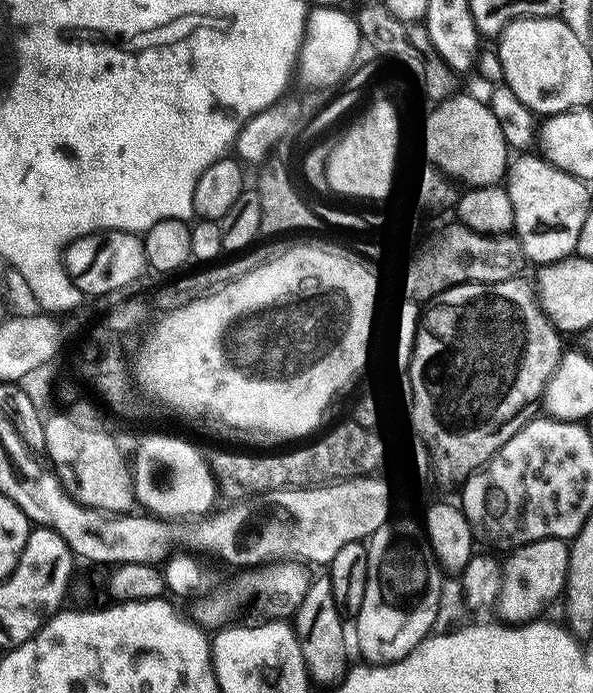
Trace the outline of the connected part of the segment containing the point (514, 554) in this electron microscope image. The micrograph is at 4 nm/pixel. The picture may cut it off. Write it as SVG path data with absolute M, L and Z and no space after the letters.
M539 540L513 548L503 557L500 570L498 610L514 618L531 618L547 604L561 599L568 572L569 545L562 540Z

